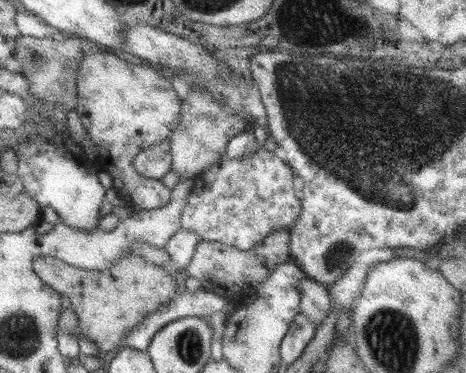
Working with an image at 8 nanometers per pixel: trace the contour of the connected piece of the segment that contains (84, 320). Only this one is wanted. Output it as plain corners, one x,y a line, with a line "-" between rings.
135,254
121,255
109,268
103,270
83,270
51,256
37,256
32,260
32,269
55,293
69,300
71,312
79,324
80,337
90,339
101,354
114,350
131,328
141,323
143,317
155,312
159,306
169,302
181,288
181,277
168,271
165,266
156,266

